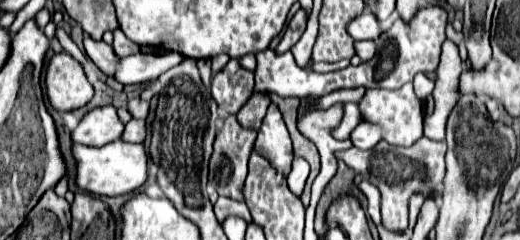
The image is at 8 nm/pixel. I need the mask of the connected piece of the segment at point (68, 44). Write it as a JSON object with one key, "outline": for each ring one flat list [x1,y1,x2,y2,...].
{"outline":[[56,29,56,37,68,55,72,55,80,65,86,65,86,55,74,45,74,41,68,37,68,33,64,33,62,29]]}

